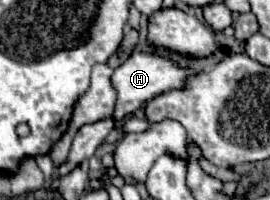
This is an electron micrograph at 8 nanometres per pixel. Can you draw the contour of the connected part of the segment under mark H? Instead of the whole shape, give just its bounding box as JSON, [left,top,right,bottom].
[110,52,194,122]

